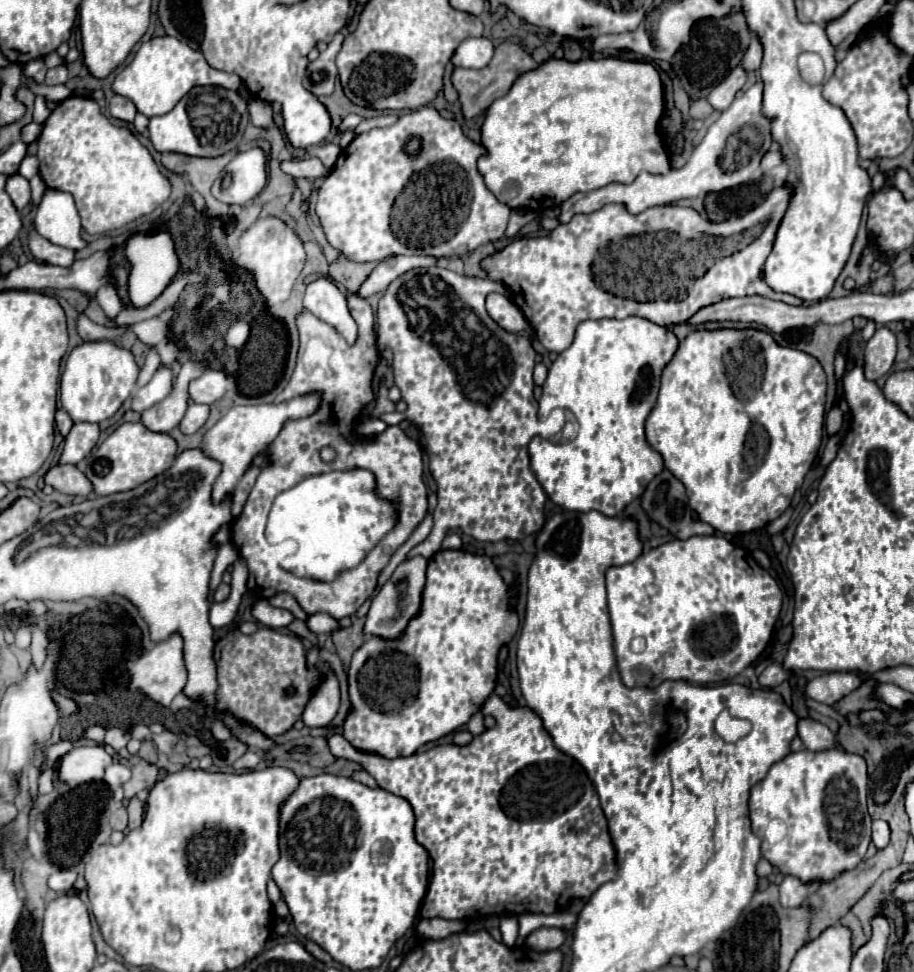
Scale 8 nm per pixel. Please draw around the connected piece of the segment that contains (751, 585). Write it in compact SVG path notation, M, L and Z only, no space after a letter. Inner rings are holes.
M695 535L685 541L675 539L661 547L651 549L649 553L639 555L633 563L627 563L621 567L611 567L607 571L607 605L609 605L609 617L611 617L615 661L617 661L621 681L625 683L625 687L635 687L637 681L643 679L645 685L657 687L663 681L689 681L689 683L699 683L699 685L713 685L713 683L721 683L721 681L735 677L737 673L741 673L745 667L756 663L762 656L769 639L771 639L773 627L779 619L781 601L783 601L783 595L781 595L781 589L775 583L775 579L759 563L755 563L751 555L747 555L743 549L731 545L725 537L717 537L717 535ZM635 637L645 639L645 649L641 653L631 651L631 641Z

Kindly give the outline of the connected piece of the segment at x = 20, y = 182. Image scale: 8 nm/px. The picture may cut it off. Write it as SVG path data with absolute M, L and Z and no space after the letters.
M9 175L7 185L5 185L9 197L13 199L15 207L21 211L29 201L31 201L31 191L29 191L29 181L23 175Z

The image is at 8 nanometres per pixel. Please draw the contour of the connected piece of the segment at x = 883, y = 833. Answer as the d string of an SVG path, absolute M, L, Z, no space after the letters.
M877 819L877 821L873 821L873 843L877 845L877 849L883 849L883 847L887 847L887 837L889 837L889 825L887 825L887 821L881 821L881 819Z

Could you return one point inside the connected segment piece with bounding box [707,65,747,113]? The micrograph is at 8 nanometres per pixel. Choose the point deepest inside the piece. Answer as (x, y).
(722, 96)

